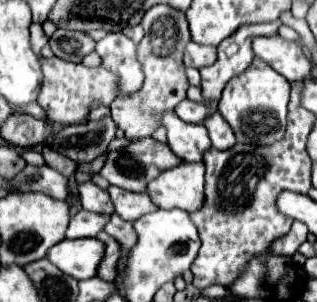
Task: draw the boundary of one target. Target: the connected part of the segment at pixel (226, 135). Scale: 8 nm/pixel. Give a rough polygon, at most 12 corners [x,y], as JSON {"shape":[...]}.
{"shape":[[211,112],[203,126],[213,148],[233,148],[235,134],[231,126]]}

